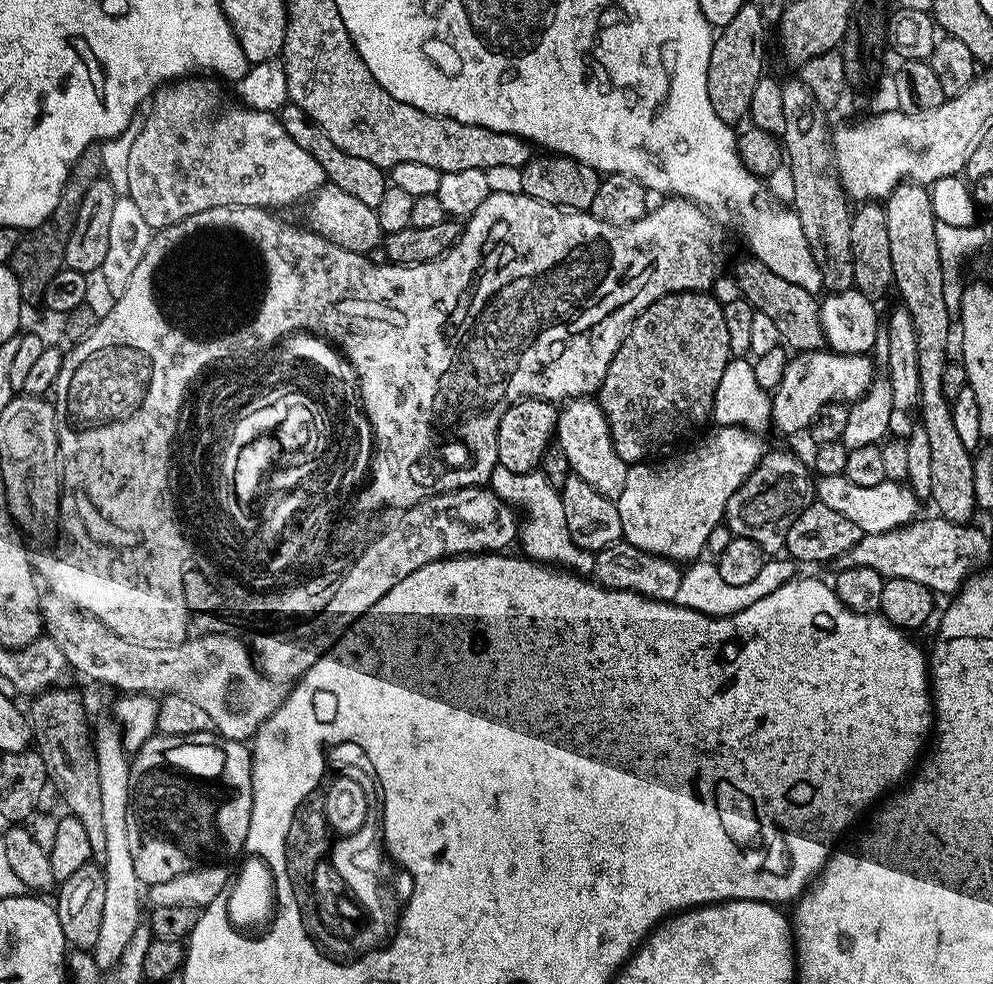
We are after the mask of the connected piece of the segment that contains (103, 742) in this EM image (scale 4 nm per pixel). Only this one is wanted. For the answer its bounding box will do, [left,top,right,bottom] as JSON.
[94,723,142,942]

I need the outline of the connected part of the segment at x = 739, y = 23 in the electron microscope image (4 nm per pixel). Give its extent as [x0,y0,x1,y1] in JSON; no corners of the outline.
[708,2,766,126]

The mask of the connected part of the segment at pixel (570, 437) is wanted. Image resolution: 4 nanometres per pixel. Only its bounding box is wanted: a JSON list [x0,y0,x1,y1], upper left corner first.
[555,398,630,498]

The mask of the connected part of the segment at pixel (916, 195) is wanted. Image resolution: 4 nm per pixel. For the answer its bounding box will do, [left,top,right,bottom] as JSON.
[884,182,950,388]

